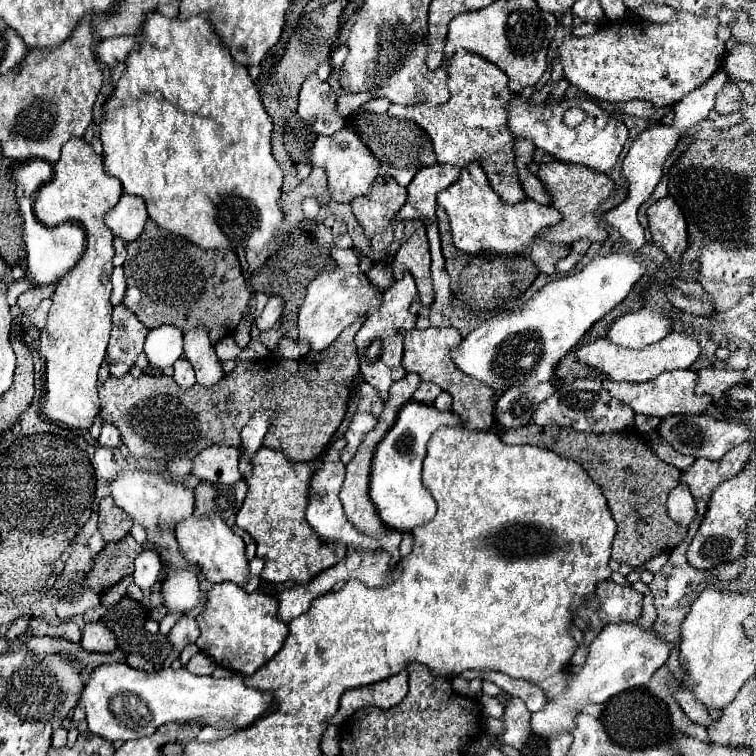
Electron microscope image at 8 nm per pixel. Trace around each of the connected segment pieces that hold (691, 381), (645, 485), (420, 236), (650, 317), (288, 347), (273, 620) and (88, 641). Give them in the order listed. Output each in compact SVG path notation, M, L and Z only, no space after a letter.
M693 370L663 372L655 380L641 382L641 384L603 380L603 388L607 388L607 392L617 400L621 400L623 404L629 404L635 410L635 414L659 416L659 418L665 418L669 414L703 414L711 404L711 398L695 394L695 386L697 386L697 372Z
M527 424L521 428L509 428L503 432L501 440L505 444L531 444L539 448L553 450L565 458L581 462L585 472L595 484L601 486L607 504L617 522L617 534L613 538L613 560L641 566L653 556L671 552L687 536L685 528L679 528L667 516L667 496L679 484L681 472L657 458L657 454L647 446L647 442L635 430L595 434L595 432L577 432L573 428L559 426L537 426Z
M425 226L417 228L411 238L397 250L393 266L401 264L405 266L407 272L413 274L415 282L417 282L417 298L411 304L411 312L417 314L421 306L429 306L433 302L433 288L431 288L431 272L429 272L429 242L427 242L427 234L425 234Z
M637 310L617 318L607 330L607 338L623 348L643 348L659 342L671 332L671 320L661 310Z
M281 338L277 344L277 352L283 358L301 358L309 352L309 348L307 348L307 342L295 342L291 338Z
M231 582L215 584L207 592L203 612L197 616L201 636L195 644L223 668L249 676L269 662L281 650L287 638L289 630L287 624L277 618L277 604L279 602L273 596L261 592L247 594L243 588Z
M91 622L91 624L85 624L83 628L81 646L87 652L107 654L117 648L117 642L115 642L115 634L109 628L105 628L101 622Z

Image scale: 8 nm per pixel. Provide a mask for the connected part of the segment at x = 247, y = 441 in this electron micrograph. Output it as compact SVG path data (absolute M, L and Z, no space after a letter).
M257 412L247 426L241 430L241 456L251 458L263 444L263 436L269 428L269 420L267 420L267 412Z

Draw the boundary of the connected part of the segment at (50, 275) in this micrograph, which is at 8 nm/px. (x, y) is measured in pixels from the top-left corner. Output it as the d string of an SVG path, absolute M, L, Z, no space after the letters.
M59 224L55 228L49 226L31 226L29 234L23 228L23 248L25 250L25 274L31 278L35 286L55 284L59 278L69 274L73 266L79 262L85 250L85 232L79 224Z

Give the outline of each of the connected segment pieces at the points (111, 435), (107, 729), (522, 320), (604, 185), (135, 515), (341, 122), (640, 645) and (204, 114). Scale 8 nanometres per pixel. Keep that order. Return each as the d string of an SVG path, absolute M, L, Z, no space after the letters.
M103 424L101 428L101 436L99 436L99 444L105 446L105 448L117 448L121 442L119 438L119 430L111 424Z
M123 662L97 666L85 682L77 704L85 708L87 724L93 734L109 742L127 742L149 736L167 722L199 722L213 726L219 720L227 720L237 728L247 728L269 708L271 700L271 692L247 688L239 674L215 680L213 676L195 676L187 668L145 672Z
M631 254L595 256L581 272L547 282L525 306L479 324L451 350L451 358L461 372L493 390L549 382L559 360L597 320L627 298L643 274L645 264Z
M549 162L549 164L541 164L537 178L543 182L543 186L547 188L549 196L551 196L551 206L557 208L561 212L561 222L557 222L555 226L543 228L539 232L539 236L551 244L565 244L571 246L577 240L591 240L591 242L603 242L607 238L607 232L597 224L595 220L595 210L597 206L611 196L611 192L615 190L613 180L607 174L599 174L591 168L579 166L579 164L569 164L569 162Z
M125 470L111 484L111 496L119 508L123 508L129 518L141 524L151 536L161 530L173 530L181 520L193 514L193 490L183 484L173 484L159 474L149 474L141 470Z
M311 74L299 92L299 110L303 122L311 126L315 134L335 134L345 128L345 118L337 114L335 108L335 92L329 82L321 82L317 74Z
M619 622L619 624L607 624L601 634L591 642L589 656L583 666L583 670L575 676L571 676L567 692L551 698L545 708L535 712L531 716L531 732L543 738L553 738L561 732L571 732L575 726L575 714L581 712L581 708L587 702L605 704L611 696L625 692L629 688L643 686L651 680L651 676L665 664L667 656L671 652L671 644L661 638L653 628L643 628L637 622Z
M159 12L147 14L147 18L143 22L143 40L137 48L130 52L129 58L127 58L127 68L125 68L121 80L117 82L115 92L111 94L111 98L103 106L103 116L101 116L99 126L101 126L103 168L105 168L105 172L119 178L121 184L123 184L123 190L127 194L141 196L145 200L149 218L159 228L165 228L173 234L179 234L179 236L187 238L189 242L197 244L203 250L219 250L219 248L227 248L227 250L243 248L245 250L249 246L249 240L253 236L259 236L259 234L261 234L261 242L257 240L255 246L259 244L259 248L261 248L263 244L273 242L275 236L281 232L281 224L283 224L283 208L281 208L283 170L279 168L279 164L271 156L271 142L269 140L271 140L273 122L271 122L269 114L263 108L261 96L259 96L247 68L235 64L235 60L231 58L227 48L215 36L207 16L199 14L199 16L193 16L193 18L181 20L181 18L165 18Z

